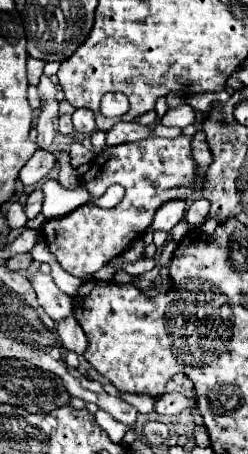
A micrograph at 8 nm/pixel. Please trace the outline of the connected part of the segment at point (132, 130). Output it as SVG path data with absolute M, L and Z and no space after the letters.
M118 122L112 130L106 132L106 144L108 146L120 146L120 144L138 142L144 138L175 138L180 132L182 132L180 128L166 128L162 124L158 124L156 128L150 128L150 126L140 126L136 122Z

